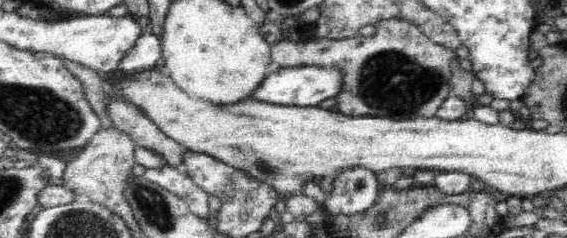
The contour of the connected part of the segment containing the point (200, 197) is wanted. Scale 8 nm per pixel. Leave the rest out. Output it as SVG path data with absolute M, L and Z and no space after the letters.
M166 165L162 169L146 169L144 177L162 185L162 187L166 187L168 191L180 195L190 205L190 211L194 215L198 215L202 219L208 219L208 215L210 215L208 197L210 195L200 185L196 185L196 181L182 167Z

